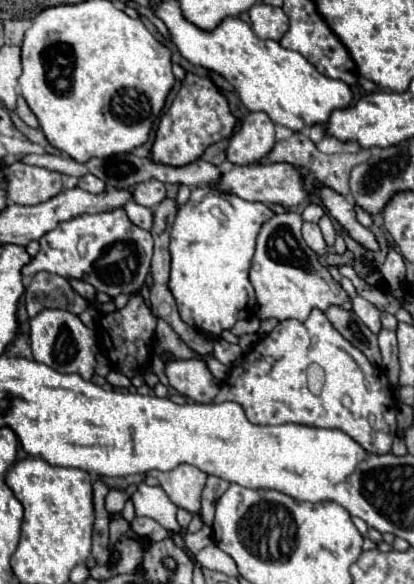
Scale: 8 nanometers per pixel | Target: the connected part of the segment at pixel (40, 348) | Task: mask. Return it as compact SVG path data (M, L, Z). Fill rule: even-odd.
M45 309L37 317L31 319L29 331L33 359L53 367L61 373L79 373L83 379L91 379L95 371L95 355L97 355L97 335L87 329L81 319L69 311L61 309Z

